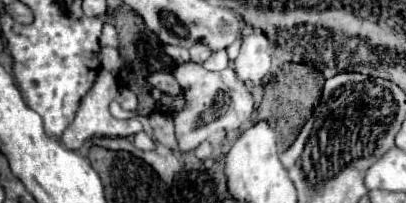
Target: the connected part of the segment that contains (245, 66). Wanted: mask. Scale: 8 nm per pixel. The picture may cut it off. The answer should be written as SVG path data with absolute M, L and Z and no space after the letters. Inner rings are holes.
M259 30L243 36L241 52L233 62L233 70L241 82L257 86L269 74L271 44Z

